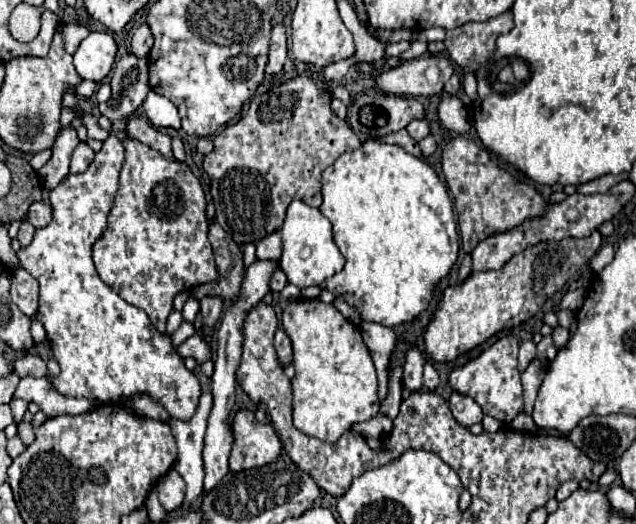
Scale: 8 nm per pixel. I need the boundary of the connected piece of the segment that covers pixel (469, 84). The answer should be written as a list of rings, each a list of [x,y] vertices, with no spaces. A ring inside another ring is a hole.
[[[464,72],[462,77],[462,85],[465,93],[472,100],[477,100],[477,81],[475,75],[471,72]]]

